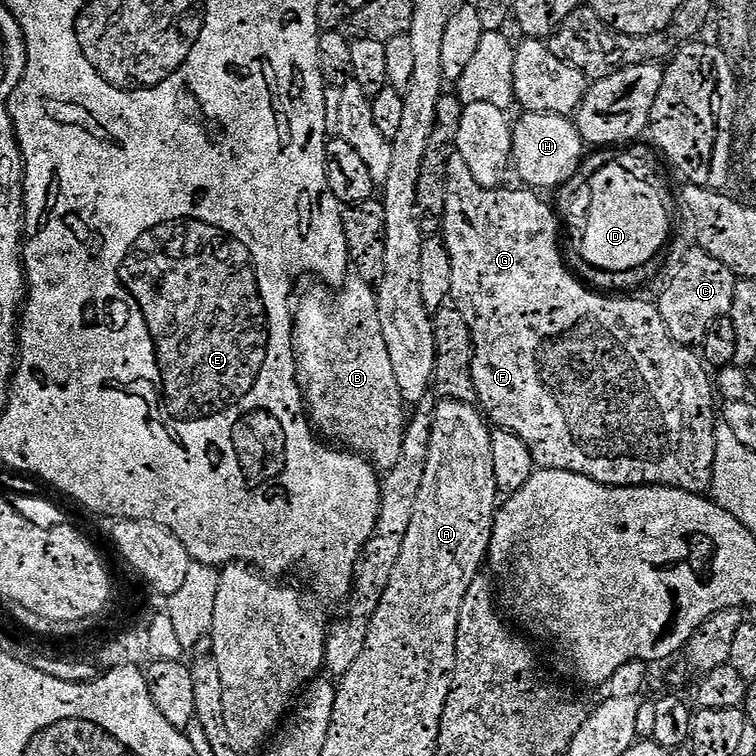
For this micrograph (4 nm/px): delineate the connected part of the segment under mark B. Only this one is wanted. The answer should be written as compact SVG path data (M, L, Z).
M359 278L345 279L342 286L333 290L331 287L325 286L323 283L316 282L313 288L308 288L300 296L300 305L295 305L294 321L292 323L292 348L296 351L296 370L299 376L301 389L310 384L310 396L314 402L314 408L320 420L315 427L321 433L325 430L334 430L334 426L344 426L340 430L344 430L344 438L346 442L352 442L358 446L358 450L364 450L364 457L367 458L381 473L387 474L392 471L394 466L398 466L398 457L402 455L402 438L404 437L404 429L408 427L409 417L404 416L406 403L403 394L399 390L398 381L396 381L394 369L390 364L390 354L387 353L385 339L382 334L381 323L379 322L377 293L374 291L373 285L360 280Z

